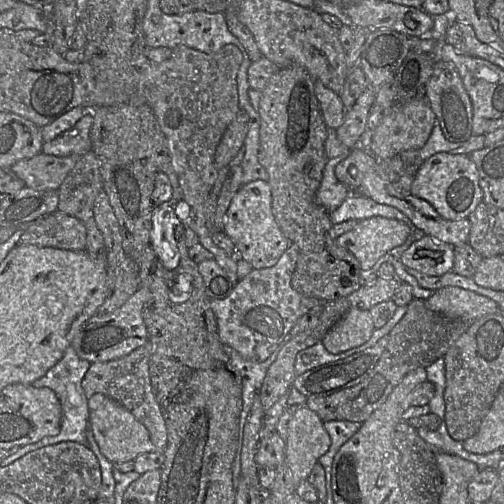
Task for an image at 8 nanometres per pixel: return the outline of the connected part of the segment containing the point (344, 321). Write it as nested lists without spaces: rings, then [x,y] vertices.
[[[350,307],[321,342],[328,352],[338,354],[363,345],[374,331],[371,313],[368,310]]]

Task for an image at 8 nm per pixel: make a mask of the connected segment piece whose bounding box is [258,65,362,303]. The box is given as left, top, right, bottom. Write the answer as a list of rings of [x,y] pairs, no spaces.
[[[290,65],[280,68],[261,91],[259,114],[260,146],[258,160],[269,175],[272,212],[279,228],[290,240],[290,244],[295,244],[299,248],[296,269],[292,276],[292,287],[300,294],[318,299],[323,303],[338,298],[347,298],[361,287],[362,269],[356,257],[339,247],[335,239],[331,237],[330,229],[333,223],[330,220],[330,214],[315,200],[328,161],[325,150],[328,127],[315,94],[315,80],[301,66]]]

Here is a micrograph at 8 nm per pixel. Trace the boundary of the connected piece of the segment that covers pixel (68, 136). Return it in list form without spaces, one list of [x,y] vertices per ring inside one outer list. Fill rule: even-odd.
[[[92,112],[85,113],[71,129],[49,142],[44,142],[41,153],[58,157],[81,156],[88,153],[91,151],[90,131],[92,125]]]

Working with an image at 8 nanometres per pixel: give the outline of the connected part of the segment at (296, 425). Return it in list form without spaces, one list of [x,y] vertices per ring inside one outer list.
[[[300,406],[288,423],[286,463],[295,486],[307,480],[318,459],[327,452],[331,439],[318,414]]]

